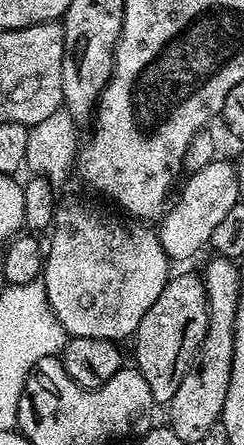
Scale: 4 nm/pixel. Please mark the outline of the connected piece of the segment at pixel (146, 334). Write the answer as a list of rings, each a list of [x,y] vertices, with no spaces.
[[[189,271],[182,275],[174,274],[163,293],[159,293],[155,305],[143,313],[143,321],[139,321],[135,336],[135,367],[147,381],[154,404],[168,405],[173,400],[208,328],[209,302],[205,296],[204,278],[200,274],[192,275]]]

